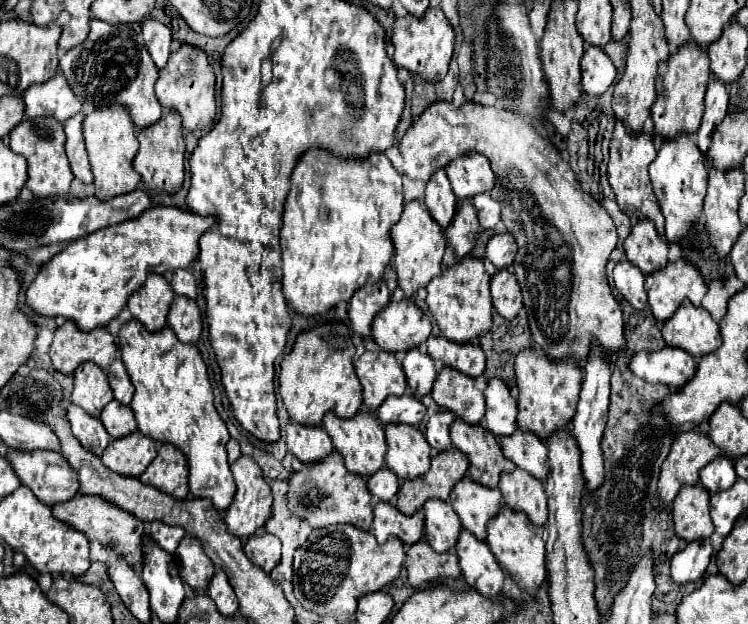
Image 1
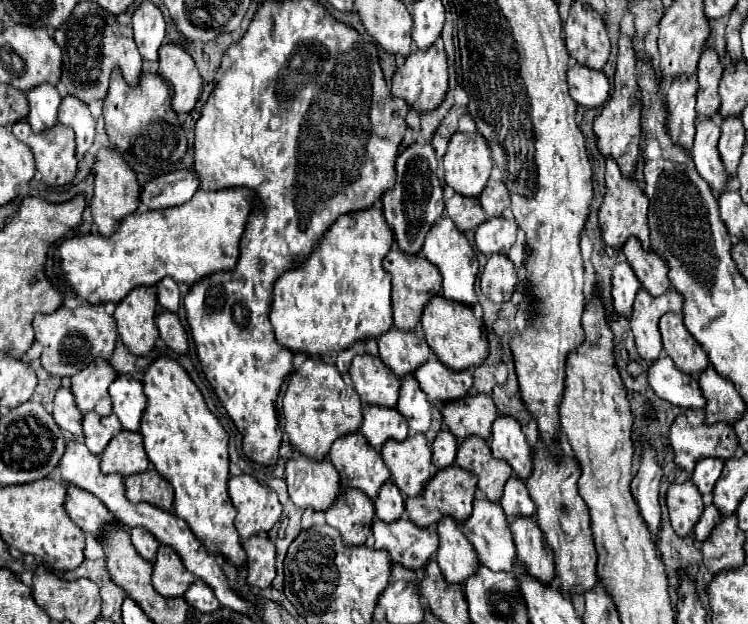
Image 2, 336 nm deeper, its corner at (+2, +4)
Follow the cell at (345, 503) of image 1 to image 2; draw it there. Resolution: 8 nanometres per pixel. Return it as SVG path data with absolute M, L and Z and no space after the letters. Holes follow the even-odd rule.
M341 489L339 501L325 513L327 523L341 533L347 545L365 545L375 517L375 507L359 489Z

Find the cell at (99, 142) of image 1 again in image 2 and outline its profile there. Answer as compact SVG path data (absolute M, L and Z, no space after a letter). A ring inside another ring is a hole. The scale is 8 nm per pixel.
M103 147L99 149L97 155L97 163L95 163L95 193L93 199L89 203L91 207L91 215L93 215L93 223L97 225L97 231L103 237L111 237L121 221L135 213L139 207L139 183L137 177L133 173L133 169L129 169L129 165L123 161L123 155L119 151L115 151L113 147Z

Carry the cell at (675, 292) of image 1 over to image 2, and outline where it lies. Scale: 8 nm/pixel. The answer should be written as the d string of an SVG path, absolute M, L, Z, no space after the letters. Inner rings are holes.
M639 289L631 315L631 331L635 335L637 353L645 361L655 361L663 351L657 327L659 319L665 313L681 315L681 309L683 297L679 297L673 289L663 293L663 297L651 297L649 293L643 293L643 289Z

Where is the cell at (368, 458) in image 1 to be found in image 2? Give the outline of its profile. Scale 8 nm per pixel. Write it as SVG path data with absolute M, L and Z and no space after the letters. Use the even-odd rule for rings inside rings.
M353 433L353 435L345 435L339 437L329 453L329 461L333 463L333 467L339 471L341 475L341 485L343 487L353 487L353 489L361 489L369 499L375 499L381 485L389 479L389 469L383 465L379 451L373 449L371 445L367 445L365 437L361 433Z

